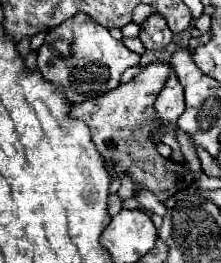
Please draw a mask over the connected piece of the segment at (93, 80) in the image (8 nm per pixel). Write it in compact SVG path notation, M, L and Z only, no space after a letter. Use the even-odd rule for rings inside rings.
M76 16L74 20L66 20L58 28L50 30L38 50L40 74L50 84L64 86L64 96L72 104L80 104L114 90L120 84L124 70L138 64L140 54L130 52L120 40L114 40L104 26L88 20L86 16Z

